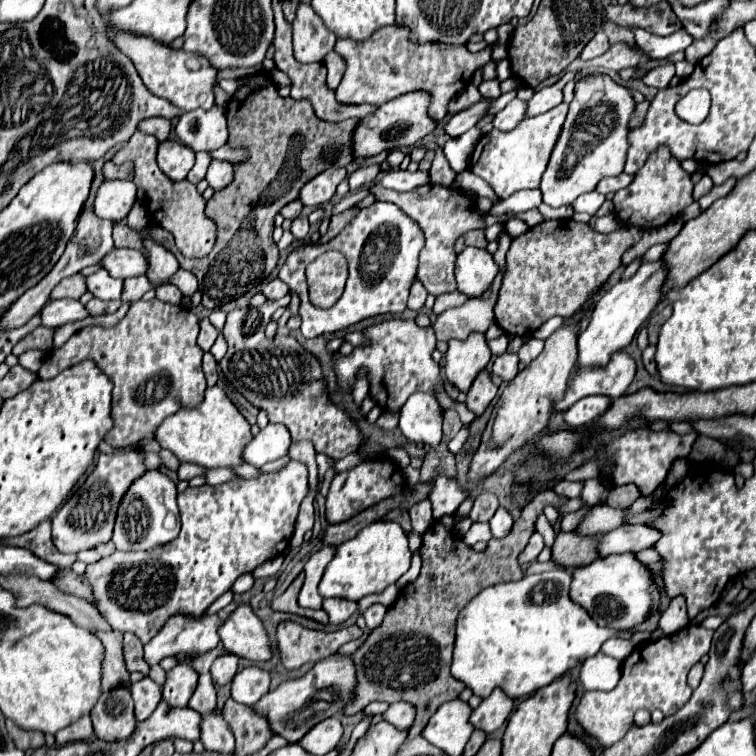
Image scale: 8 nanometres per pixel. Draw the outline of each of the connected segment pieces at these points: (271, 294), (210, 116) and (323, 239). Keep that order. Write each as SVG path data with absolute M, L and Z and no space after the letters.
M274 278L274 280L266 282L260 292L262 292L268 300L278 300L278 298L282 298L282 296L288 294L288 286L286 286L280 278Z
M210 108L210 110L192 110L184 112L178 118L176 134L182 144L192 148L194 152L212 148L220 148L228 140L228 128L226 128L226 110L224 108Z
M350 208L350 210L346 210L344 214L338 214L338 216L332 216L332 220L330 220L330 230L326 232L326 236L322 234L320 236L320 242L318 244L326 244L326 242L330 242L348 222L350 222L350 216L354 216L358 210L354 210L354 208Z

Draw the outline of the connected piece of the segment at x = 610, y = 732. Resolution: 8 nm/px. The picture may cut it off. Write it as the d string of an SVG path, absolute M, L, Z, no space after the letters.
M688 624L680 632L666 636L658 642L640 644L622 666L622 678L610 692L586 692L576 708L576 720L606 748L616 744L634 720L634 712L640 708L662 710L666 716L676 714L692 696L692 688L686 682L688 670L710 650L714 630L706 630L700 624Z

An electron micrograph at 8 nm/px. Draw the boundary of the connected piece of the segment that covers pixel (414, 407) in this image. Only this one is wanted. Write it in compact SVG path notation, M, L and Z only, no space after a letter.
M414 392L400 410L400 430L408 440L432 448L442 440L442 416L436 416L438 402L428 392Z

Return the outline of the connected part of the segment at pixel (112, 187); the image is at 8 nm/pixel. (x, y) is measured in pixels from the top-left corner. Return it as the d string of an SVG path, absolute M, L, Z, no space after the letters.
M104 180L100 186L96 200L94 200L94 212L100 218L106 218L114 224L126 220L130 208L136 202L136 184L130 180Z

